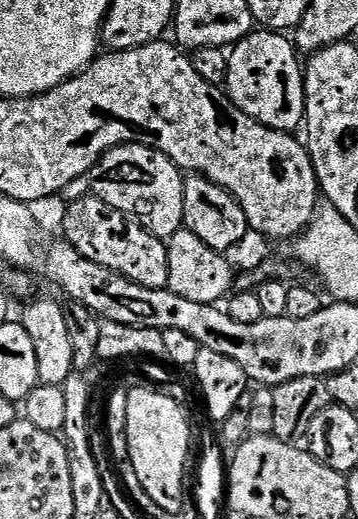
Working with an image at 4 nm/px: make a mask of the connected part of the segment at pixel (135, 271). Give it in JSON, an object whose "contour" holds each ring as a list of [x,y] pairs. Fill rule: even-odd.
{"contour":[[[85,195],[64,213],[63,240],[72,246],[90,263],[109,269],[111,273],[125,277],[146,289],[168,288],[168,246],[161,238],[141,229],[123,213],[111,209],[97,197]]]}

